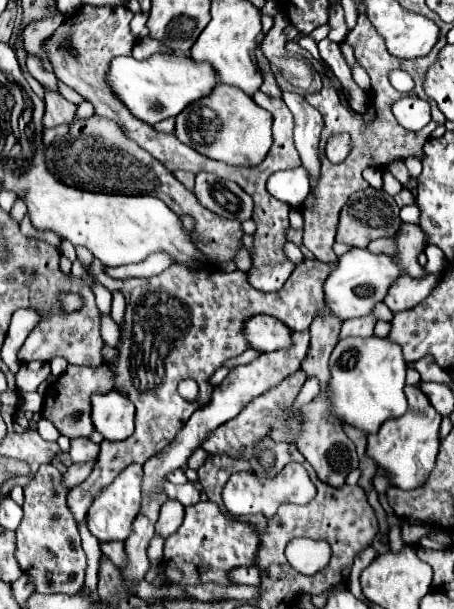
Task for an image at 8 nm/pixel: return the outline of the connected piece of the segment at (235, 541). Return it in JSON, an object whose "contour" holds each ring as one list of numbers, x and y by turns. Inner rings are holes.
{"contour":[[201,500,195,506,187,506,185,520,179,530,165,540,165,558,163,562,183,570,181,584,199,584,199,582,217,582,229,584,225,572,237,566,251,566,259,538,253,526,243,524,225,516,217,504]]}

